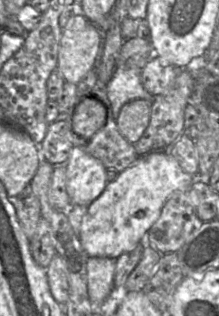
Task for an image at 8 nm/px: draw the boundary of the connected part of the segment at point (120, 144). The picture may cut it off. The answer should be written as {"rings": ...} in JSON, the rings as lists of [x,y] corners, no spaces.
{"rings":[[[97,81],[97,85],[93,89],[81,94],[80,100],[84,98],[95,98],[105,105],[107,110],[106,123],[89,139],[74,134],[74,146],[80,147],[100,160],[107,170],[114,169],[119,173],[124,171],[140,156],[135,146],[128,142],[119,132],[105,88]]]}

